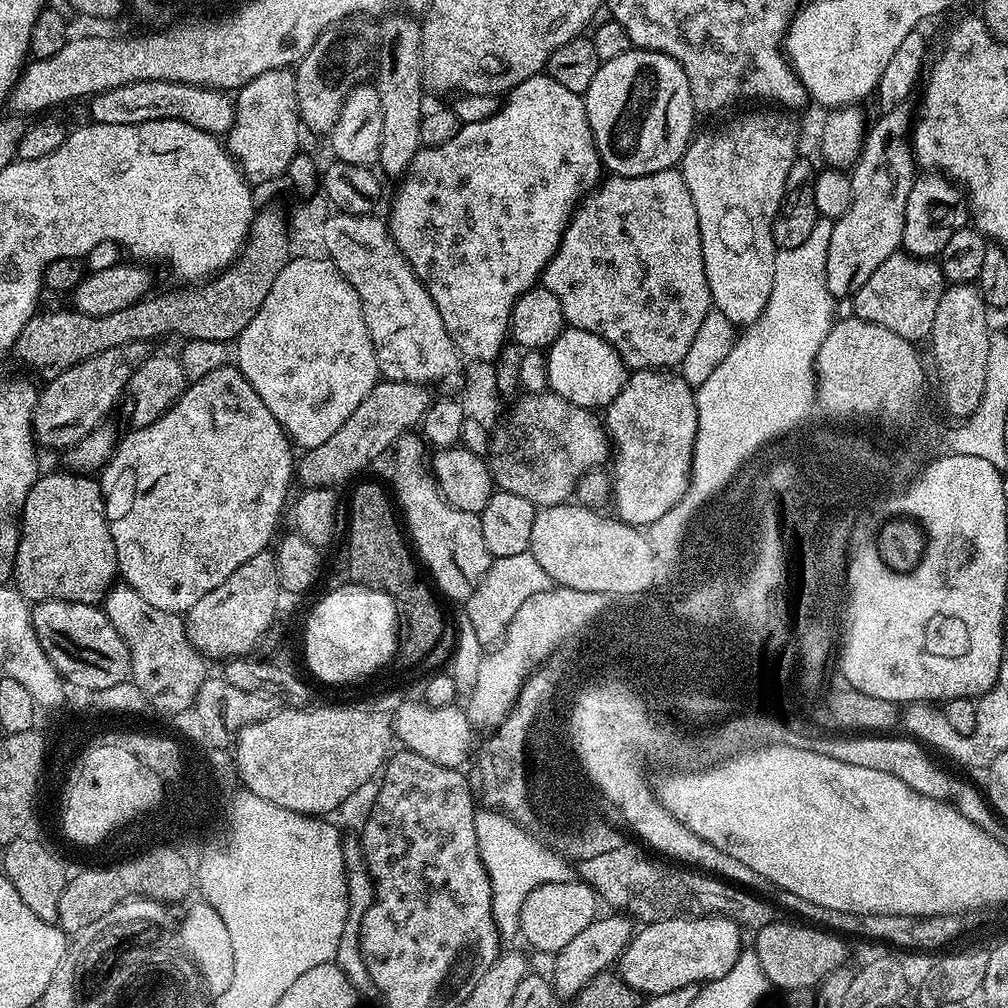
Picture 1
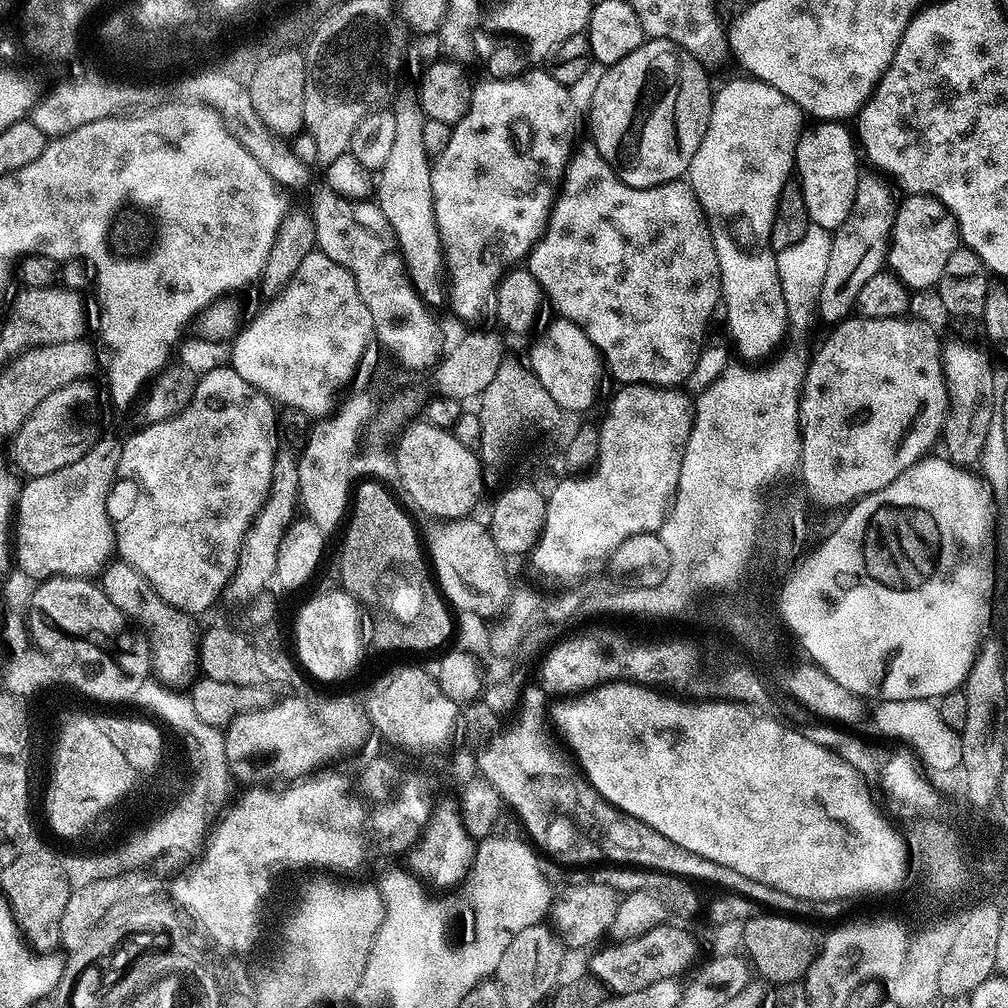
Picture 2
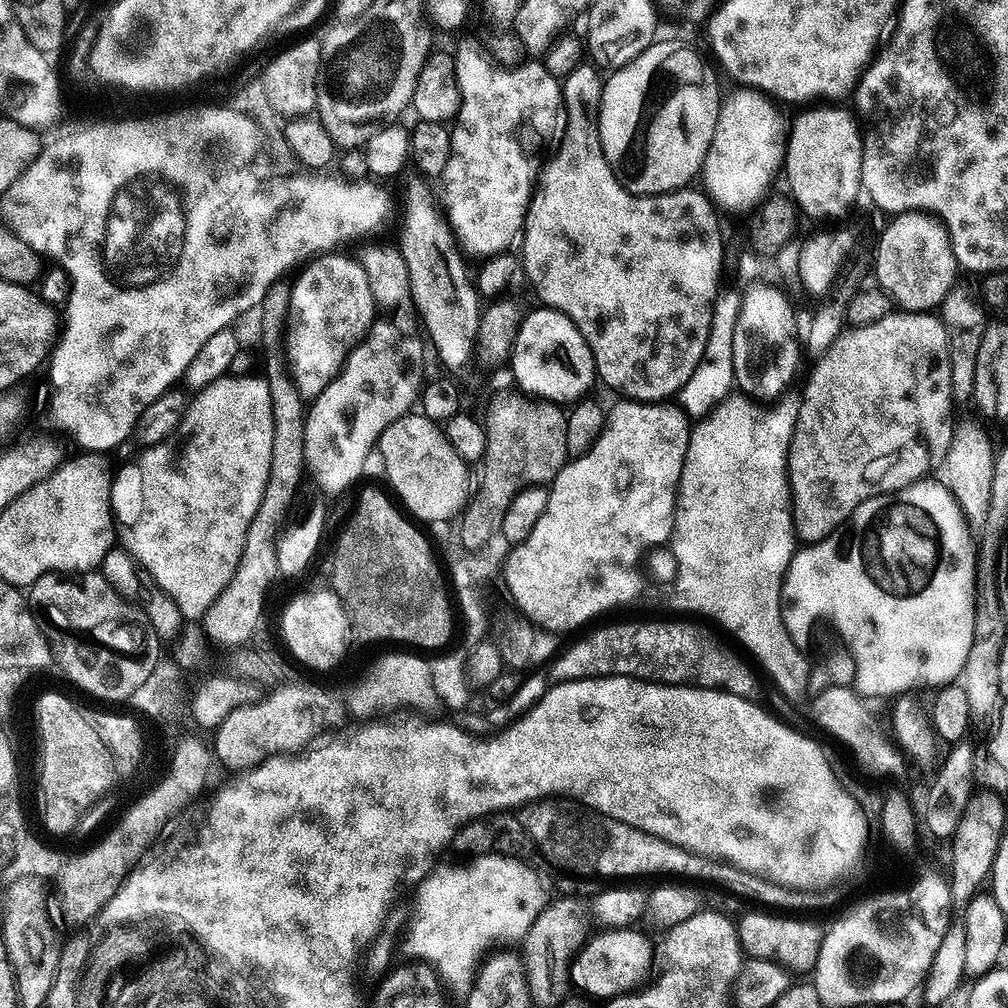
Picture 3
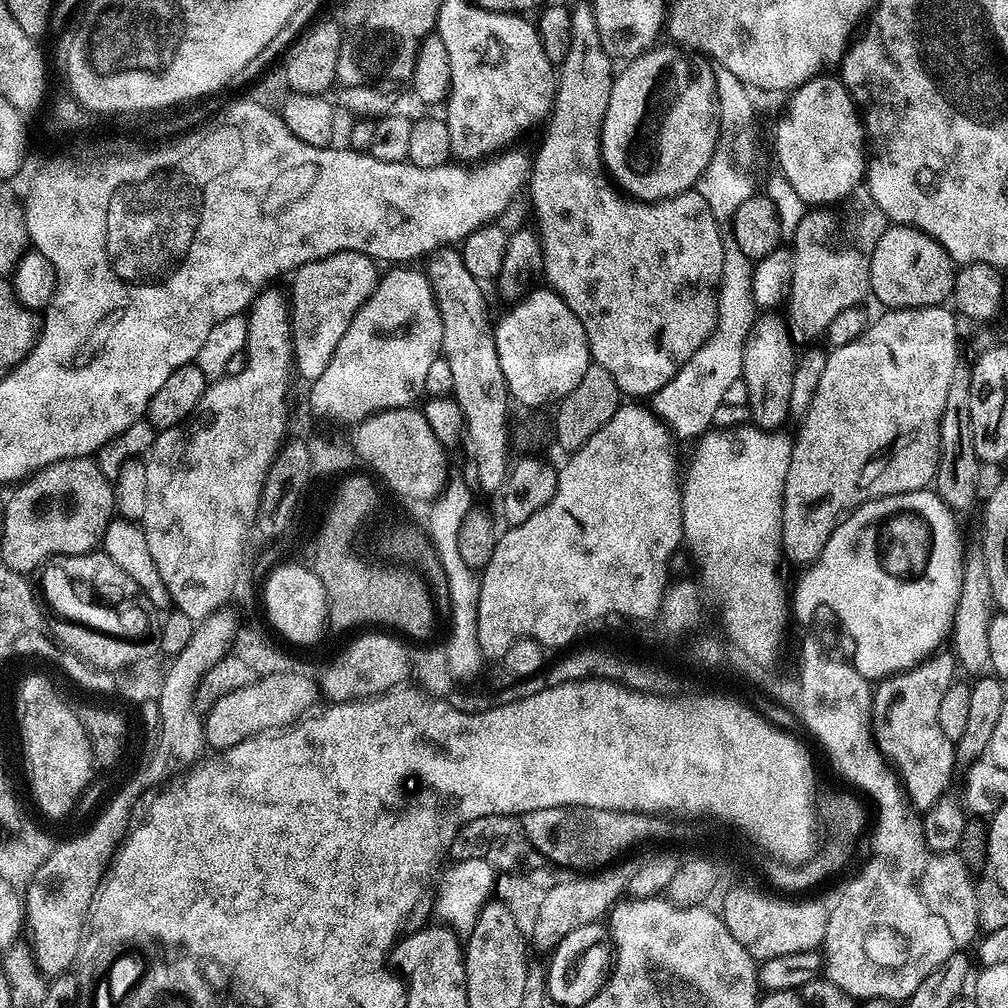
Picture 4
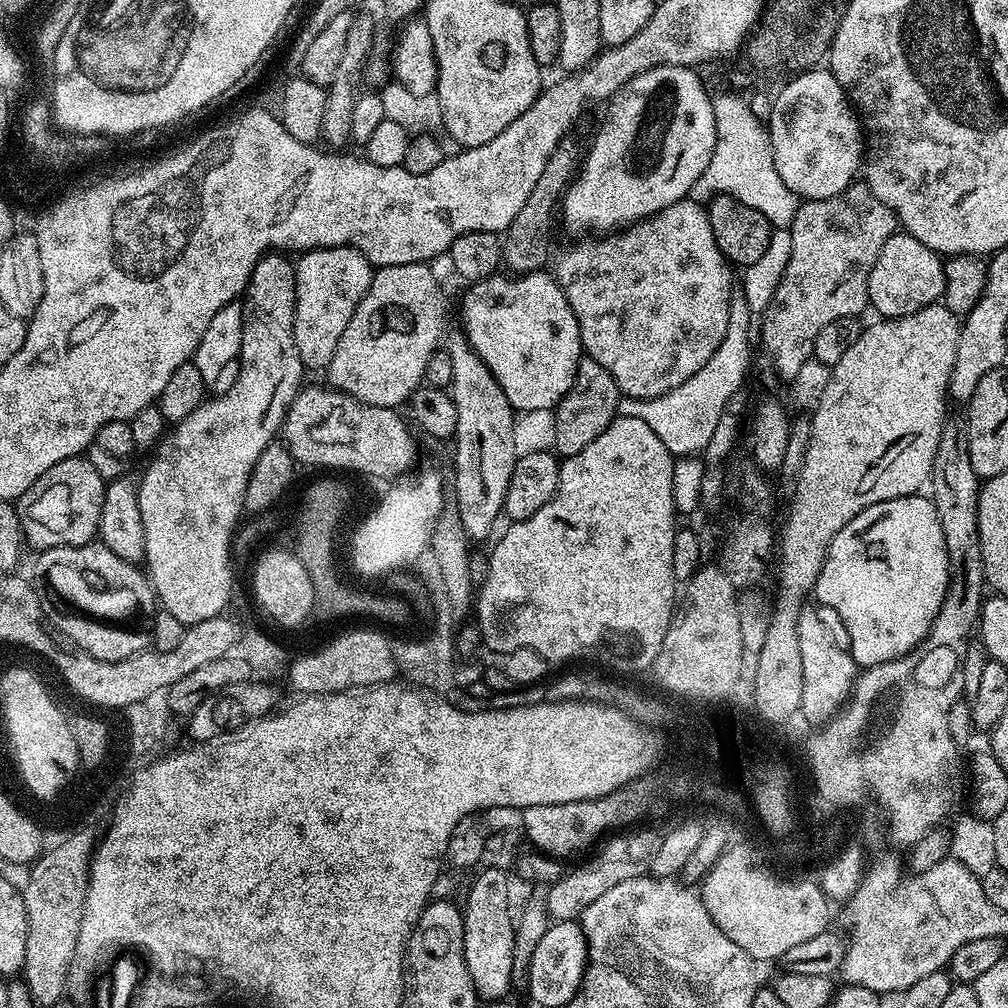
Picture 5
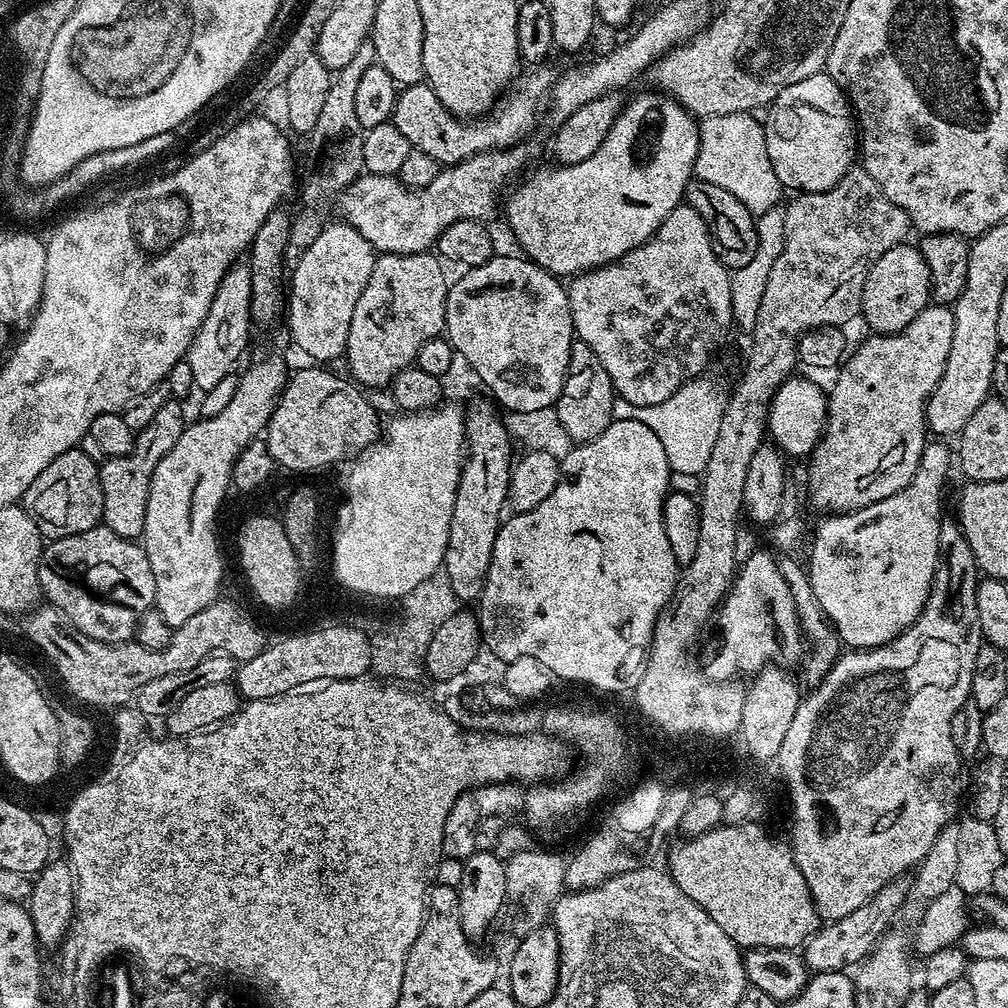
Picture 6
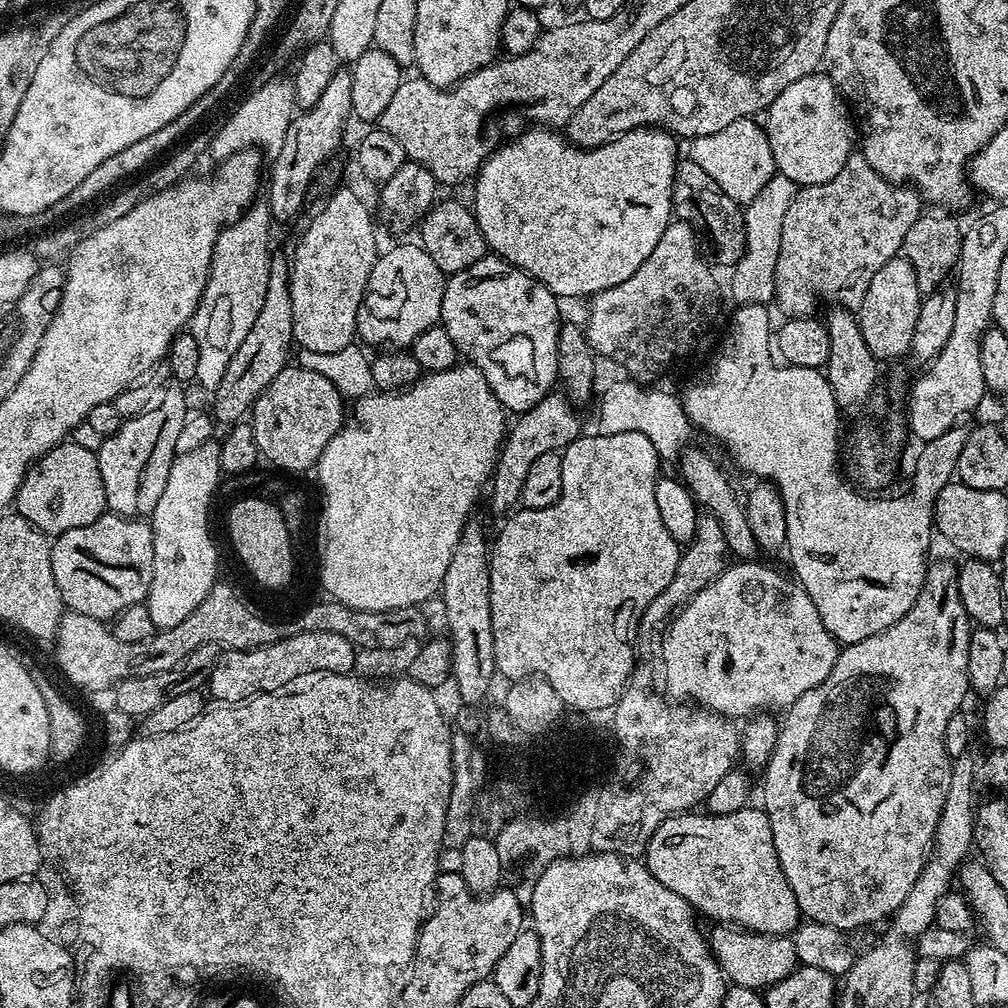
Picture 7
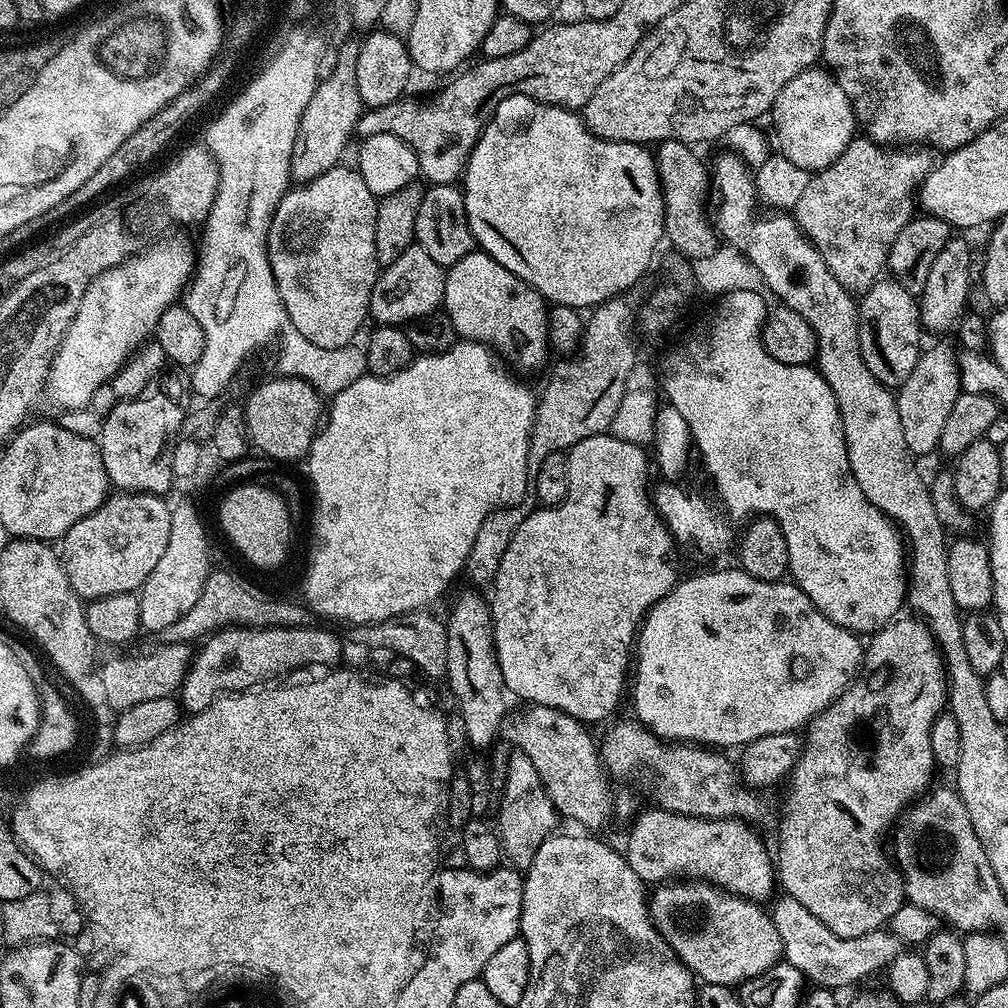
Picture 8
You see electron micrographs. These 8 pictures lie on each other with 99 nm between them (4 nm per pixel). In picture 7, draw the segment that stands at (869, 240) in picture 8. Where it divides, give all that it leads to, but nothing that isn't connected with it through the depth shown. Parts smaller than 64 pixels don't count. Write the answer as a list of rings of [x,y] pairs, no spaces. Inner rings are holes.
[[[862,154],[849,156],[846,166],[842,166],[842,170],[838,170],[838,174],[834,174],[834,178],[830,178],[830,182],[803,185],[790,202],[789,210],[786,211],[786,216],[782,221],[781,244],[776,264],[774,304],[777,304],[785,312],[785,317],[788,318],[813,315],[817,311],[815,308],[820,296],[824,300],[836,300],[832,302],[835,302],[839,307],[849,310],[859,309],[862,298],[866,298],[866,290],[870,286],[870,278],[874,278],[874,274],[878,274],[878,270],[882,270],[882,266],[886,266],[886,262],[890,262],[903,249],[906,230],[910,230],[910,226],[914,226],[914,222],[921,215],[922,201],[920,193],[915,188],[897,186],[891,184],[888,180],[883,180],[874,170],[874,166],[870,166],[870,162],[866,162],[866,158]]]

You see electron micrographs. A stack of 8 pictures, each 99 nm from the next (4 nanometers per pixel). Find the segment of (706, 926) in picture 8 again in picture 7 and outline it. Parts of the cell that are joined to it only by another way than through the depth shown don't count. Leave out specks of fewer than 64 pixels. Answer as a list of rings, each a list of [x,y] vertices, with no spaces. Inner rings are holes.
[[[716,926],[710,932],[710,947],[718,966],[732,984],[763,990],[782,982],[798,967],[795,942],[791,935],[767,936],[757,932],[745,932],[735,926]]]

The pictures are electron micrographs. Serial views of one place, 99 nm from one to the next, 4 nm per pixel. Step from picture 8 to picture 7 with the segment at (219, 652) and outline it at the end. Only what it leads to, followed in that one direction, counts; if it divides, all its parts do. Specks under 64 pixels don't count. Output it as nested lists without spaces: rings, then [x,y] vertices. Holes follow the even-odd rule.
[[[299,632],[273,644],[246,650],[221,651],[218,662],[206,685],[212,691],[213,701],[224,706],[241,704],[261,694],[276,694],[287,689],[291,680],[299,676],[312,676],[330,672],[351,673],[356,666],[357,649],[342,634],[325,632]]]

